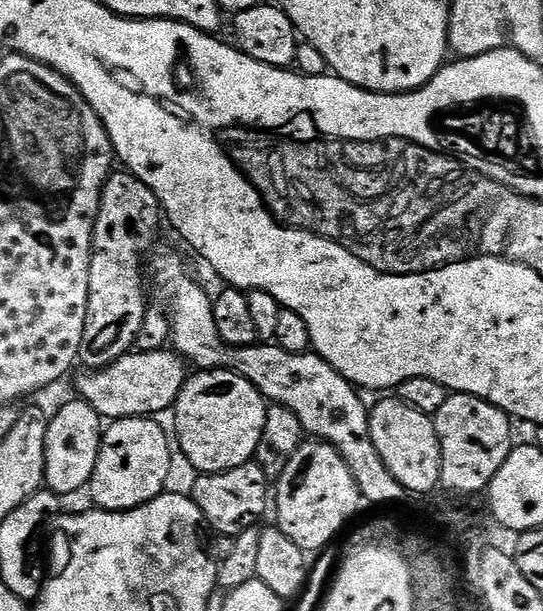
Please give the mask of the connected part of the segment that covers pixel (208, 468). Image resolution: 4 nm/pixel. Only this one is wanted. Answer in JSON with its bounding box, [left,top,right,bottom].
[172,369,267,475]

